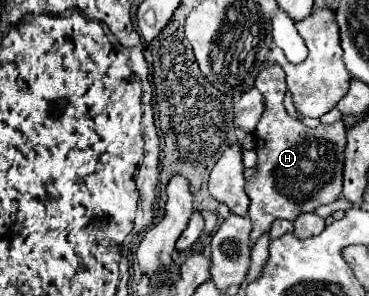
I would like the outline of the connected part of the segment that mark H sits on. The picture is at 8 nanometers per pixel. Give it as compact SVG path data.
M262 67L256 77L256 89L266 99L266 109L258 127L254 129L256 153L258 153L258 175L254 181L246 183L246 193L250 197L248 217L254 225L252 243L270 231L276 219L294 221L302 213L312 213L316 207L334 203L342 193L342 163L346 147L346 129L338 121L334 125L322 125L308 129L300 121L288 117L283 101L287 91L286 79L282 67Z

